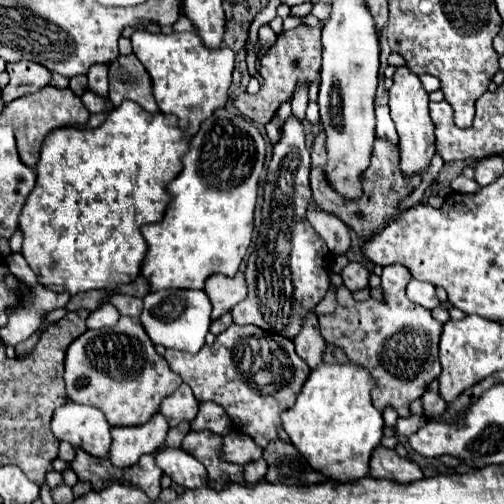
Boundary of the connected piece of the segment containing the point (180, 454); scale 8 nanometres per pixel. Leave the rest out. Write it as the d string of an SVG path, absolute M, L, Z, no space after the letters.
M165 448L157 456L157 466L179 486L183 488L201 488L207 486L207 470L199 460L189 456L183 450Z

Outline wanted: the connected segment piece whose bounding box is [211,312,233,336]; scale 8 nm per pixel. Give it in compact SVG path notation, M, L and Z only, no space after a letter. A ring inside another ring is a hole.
M227 312L225 316L221 316L221 318L217 318L215 322L211 322L211 332L217 336L217 334L225 332L225 330L227 330L231 324L233 324L233 318L231 318L231 314Z

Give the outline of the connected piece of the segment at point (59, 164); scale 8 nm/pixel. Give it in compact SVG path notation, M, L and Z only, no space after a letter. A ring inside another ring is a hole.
M125 100L125 104L121 104L119 108L111 110L107 120L91 130L91 128L75 128L75 126L63 126L63 128L57 128L53 132L49 132L41 144L41 160L37 162L35 170L37 170L37 180L35 180L35 188L31 190L31 194L27 196L25 200L25 206L21 208L21 214L19 214L19 230L23 232L23 246L21 246L21 254L23 258L27 260L27 264L31 266L31 270L35 272L37 276L37 282L43 284L45 288L53 290L53 292L69 292L71 296L75 294L83 294L83 292L89 292L89 290L103 290L103 288L109 288L109 286L119 286L119 284L129 284L133 282L137 276L139 276L139 270L141 270L141 262L145 258L145 252L147 252L147 244L139 232L139 228L143 224L151 224L151 222L159 222L165 214L165 208L169 204L169 194L167 194L167 184L181 172L183 164L181 164L181 156L185 154L187 150L187 136L185 136L185 130L181 130L177 126L177 118L173 116L165 116L163 112L157 112L157 114L149 114L145 112L139 104L133 104L131 100Z

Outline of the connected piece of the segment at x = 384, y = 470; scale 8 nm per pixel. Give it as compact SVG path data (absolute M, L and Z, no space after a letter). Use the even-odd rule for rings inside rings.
M377 446L371 454L371 476L409 484L409 482L421 480L423 472L409 458L397 456L395 450L389 450L385 446Z

